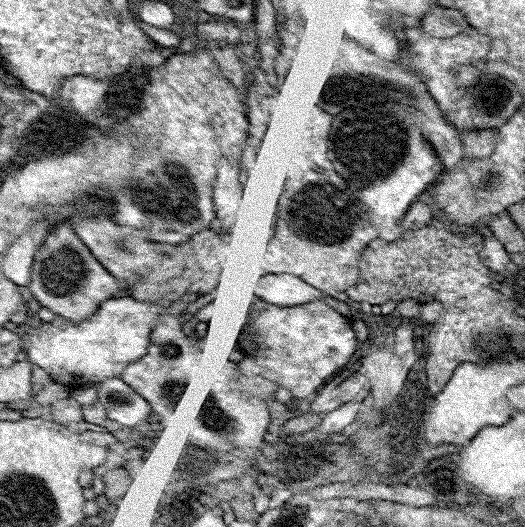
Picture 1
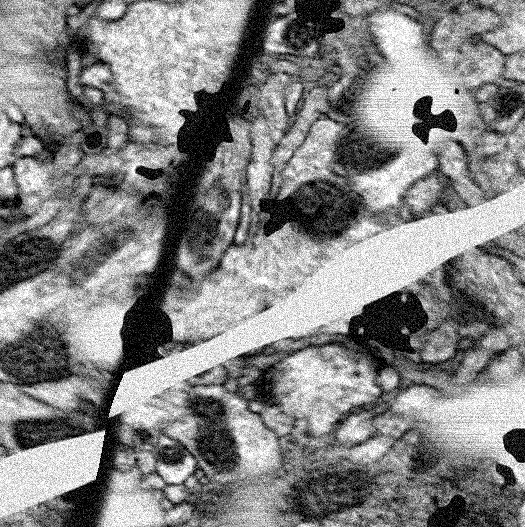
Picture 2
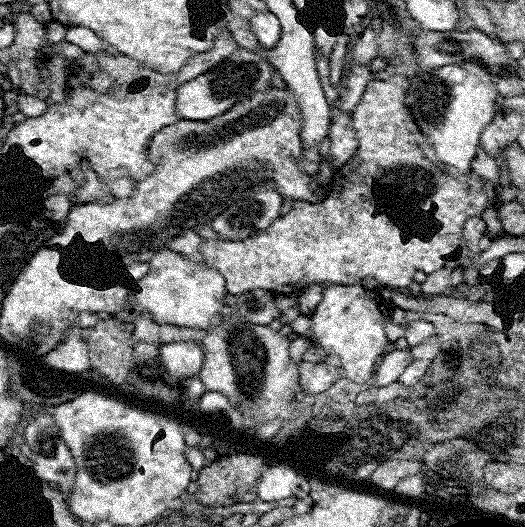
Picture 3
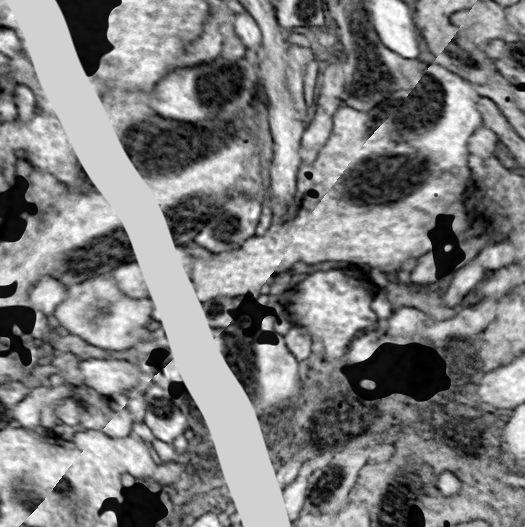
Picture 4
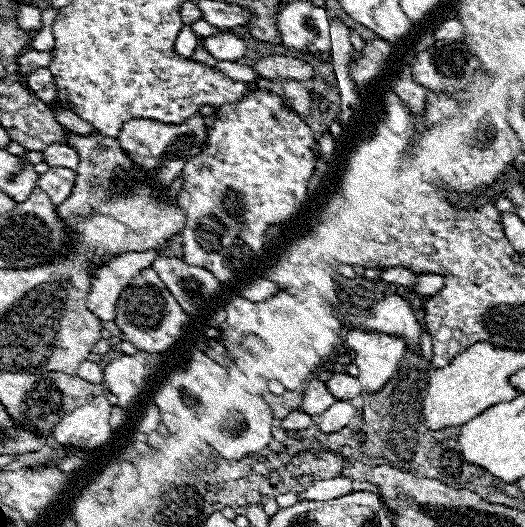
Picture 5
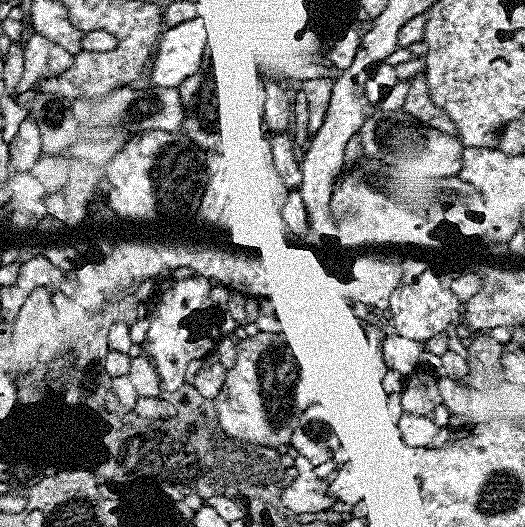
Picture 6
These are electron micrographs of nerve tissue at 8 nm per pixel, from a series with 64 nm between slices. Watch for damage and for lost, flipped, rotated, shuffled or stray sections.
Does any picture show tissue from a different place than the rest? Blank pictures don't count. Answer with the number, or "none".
none

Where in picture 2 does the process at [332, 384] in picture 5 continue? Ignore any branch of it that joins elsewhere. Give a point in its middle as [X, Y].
[390, 425]

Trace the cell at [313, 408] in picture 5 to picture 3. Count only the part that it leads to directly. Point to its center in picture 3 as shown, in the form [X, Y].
[393, 366]

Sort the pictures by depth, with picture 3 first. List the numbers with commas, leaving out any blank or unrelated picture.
3, 6, 4, 2, 1, 5

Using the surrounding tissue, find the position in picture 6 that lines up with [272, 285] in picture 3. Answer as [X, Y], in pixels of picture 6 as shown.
[261, 290]

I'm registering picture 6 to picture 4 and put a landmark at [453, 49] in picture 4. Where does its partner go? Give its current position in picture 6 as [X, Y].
[138, 110]

